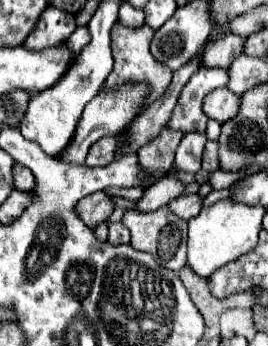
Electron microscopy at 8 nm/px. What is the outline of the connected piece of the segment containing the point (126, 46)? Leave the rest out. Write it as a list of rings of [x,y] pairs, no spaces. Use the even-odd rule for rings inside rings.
[[[114,25],[112,27],[112,53],[114,53],[114,69],[112,73],[108,75],[106,79],[106,85],[108,89],[112,87],[118,87],[126,81],[148,81],[152,85],[152,91],[146,99],[146,107],[150,103],[154,103],[162,93],[164,89],[168,87],[170,79],[172,79],[172,71],[170,67],[164,67],[160,61],[156,61],[150,53],[150,41],[154,37],[154,31],[148,29],[148,25],[140,27],[140,29],[130,29],[130,27],[124,27],[124,25]]]

